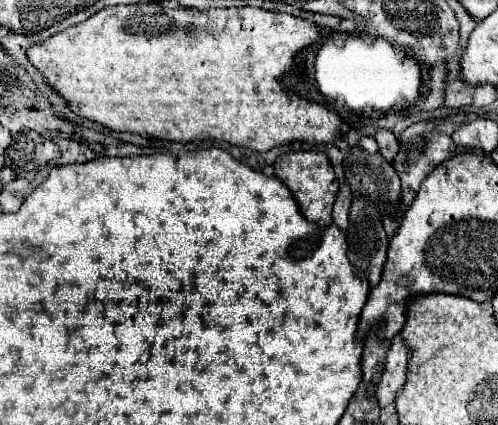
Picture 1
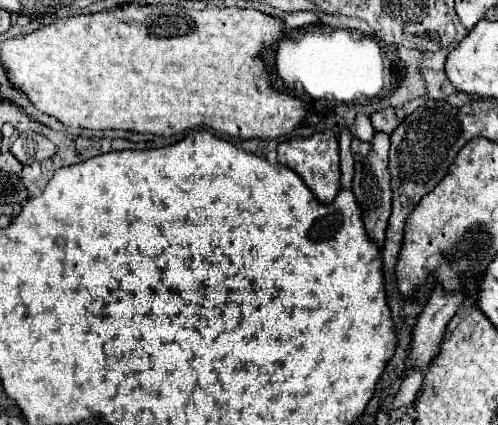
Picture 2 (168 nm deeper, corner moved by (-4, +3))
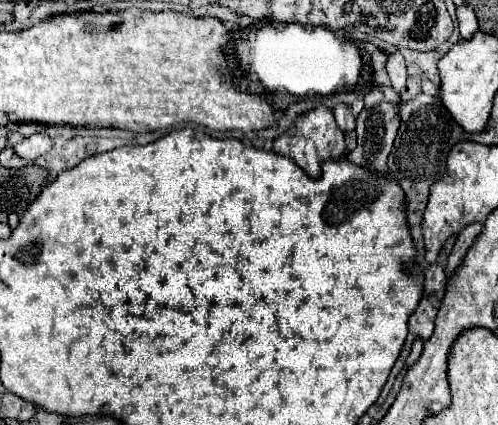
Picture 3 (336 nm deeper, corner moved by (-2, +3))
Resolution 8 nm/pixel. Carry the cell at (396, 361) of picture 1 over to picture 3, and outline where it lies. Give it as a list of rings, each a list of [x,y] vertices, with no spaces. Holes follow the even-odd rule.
[[[474,223],[474,225],[468,225],[468,227],[458,235],[458,239],[456,239],[454,247],[452,247],[452,253],[450,253],[450,257],[448,257],[448,265],[446,265],[446,281],[450,281],[452,275],[456,273],[458,265],[462,263],[462,259],[464,259],[468,247],[474,243],[474,239],[476,239],[476,235],[480,233],[480,229],[482,229],[482,225],[480,225],[480,223]]]

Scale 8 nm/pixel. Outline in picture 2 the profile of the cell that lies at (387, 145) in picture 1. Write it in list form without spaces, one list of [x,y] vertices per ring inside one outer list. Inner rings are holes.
[[[386,107],[382,111],[372,113],[370,115],[370,121],[372,121],[374,129],[382,129],[386,133],[392,133],[400,125],[400,121],[398,121],[398,117],[396,117],[396,113],[394,113],[392,107]]]

